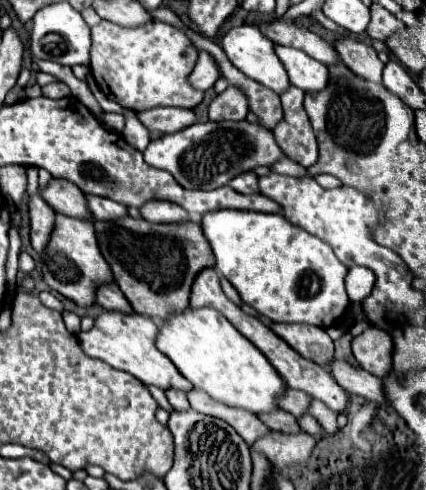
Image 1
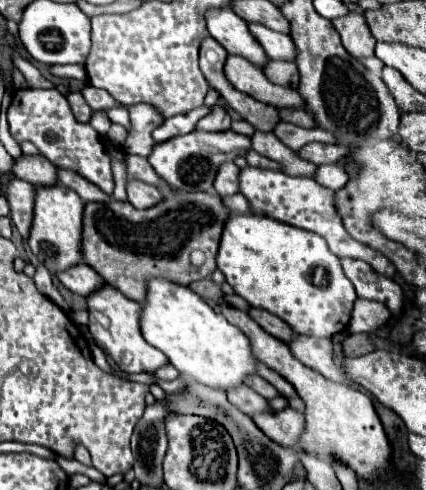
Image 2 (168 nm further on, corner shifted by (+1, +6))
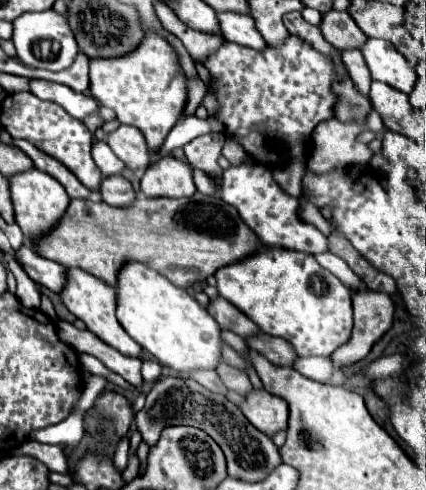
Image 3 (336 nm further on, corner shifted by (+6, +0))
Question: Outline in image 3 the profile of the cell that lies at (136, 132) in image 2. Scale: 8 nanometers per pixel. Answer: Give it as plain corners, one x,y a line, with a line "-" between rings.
121,124
119,130
107,136
107,144
131,170
145,170
151,162
151,152
145,136
141,136
141,130
135,126

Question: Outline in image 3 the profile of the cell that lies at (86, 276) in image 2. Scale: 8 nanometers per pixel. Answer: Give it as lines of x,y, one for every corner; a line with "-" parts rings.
29,246
17,250
17,260
21,262
29,278
33,278
33,282
49,288
51,292
61,292
65,288
65,278
67,278
65,266
47,260
43,256
37,256
35,250
31,250

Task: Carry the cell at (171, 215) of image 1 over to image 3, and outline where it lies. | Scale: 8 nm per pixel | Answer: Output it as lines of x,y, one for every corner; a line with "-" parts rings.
109,176
101,182
101,200
109,206
117,208
129,208
135,202
137,194
131,186
131,182
123,176

